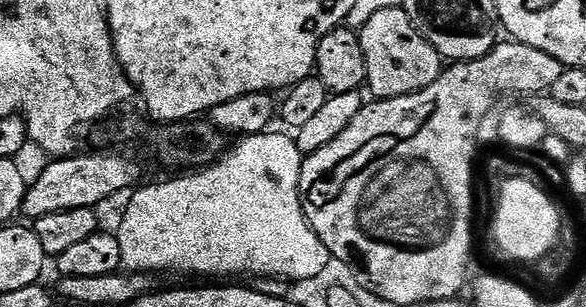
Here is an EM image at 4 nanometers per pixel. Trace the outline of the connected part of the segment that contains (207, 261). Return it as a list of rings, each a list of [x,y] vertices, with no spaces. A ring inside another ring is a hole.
[[[266,131],[256,133],[254,137],[245,137],[237,146],[230,148],[216,163],[195,171],[193,175],[187,175],[173,181],[159,183],[147,189],[138,188],[123,215],[117,236],[120,239],[120,257],[122,268],[129,273],[147,273],[158,275],[157,273],[177,273],[179,275],[195,275],[197,277],[229,277],[225,279],[237,279],[240,273],[250,273],[253,279],[264,279],[266,277],[276,277],[292,283],[301,280],[311,279],[326,267],[330,255],[327,247],[317,237],[309,226],[309,220],[305,218],[305,212],[301,206],[301,192],[299,191],[299,179],[301,178],[301,163],[303,154],[297,146],[296,140],[292,136],[284,137],[281,133]]]

